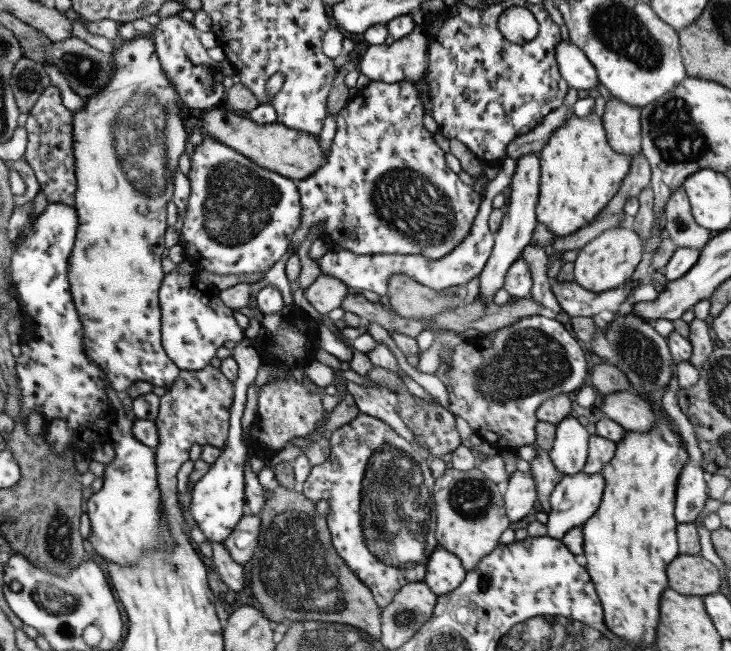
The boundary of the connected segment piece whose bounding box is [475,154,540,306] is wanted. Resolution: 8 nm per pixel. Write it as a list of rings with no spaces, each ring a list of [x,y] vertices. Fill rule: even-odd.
[[[525,154],[516,160],[515,172],[511,177],[511,182],[506,189],[506,202],[504,213],[499,223],[498,229],[492,233],[493,246],[489,256],[478,274],[479,291],[475,301],[486,306],[493,303],[495,291],[502,287],[506,270],[512,262],[520,256],[522,250],[530,244],[532,230],[538,223],[536,221],[535,207],[538,197],[540,165],[536,154]]]

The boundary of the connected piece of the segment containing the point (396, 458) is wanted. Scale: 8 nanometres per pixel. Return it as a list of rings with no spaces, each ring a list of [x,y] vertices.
[[[358,413],[353,420],[331,431],[329,438],[329,456],[325,462],[310,468],[301,492],[311,503],[320,500],[327,503],[324,518],[332,548],[349,571],[370,590],[376,605],[382,609],[402,586],[424,580],[428,556],[437,547],[432,496],[434,478],[427,466],[429,461],[388,424],[365,413]]]

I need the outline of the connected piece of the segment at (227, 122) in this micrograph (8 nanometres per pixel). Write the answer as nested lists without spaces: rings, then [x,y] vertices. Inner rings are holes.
[[[223,106],[199,113],[199,125],[203,138],[214,138],[257,166],[295,181],[313,174],[327,162],[329,156],[330,150],[326,155],[324,150],[319,147],[317,136],[313,134],[293,130],[277,122],[260,125],[251,119],[235,115],[234,112]]]

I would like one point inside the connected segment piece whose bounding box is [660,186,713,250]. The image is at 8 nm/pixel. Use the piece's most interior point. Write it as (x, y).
(678, 224)

